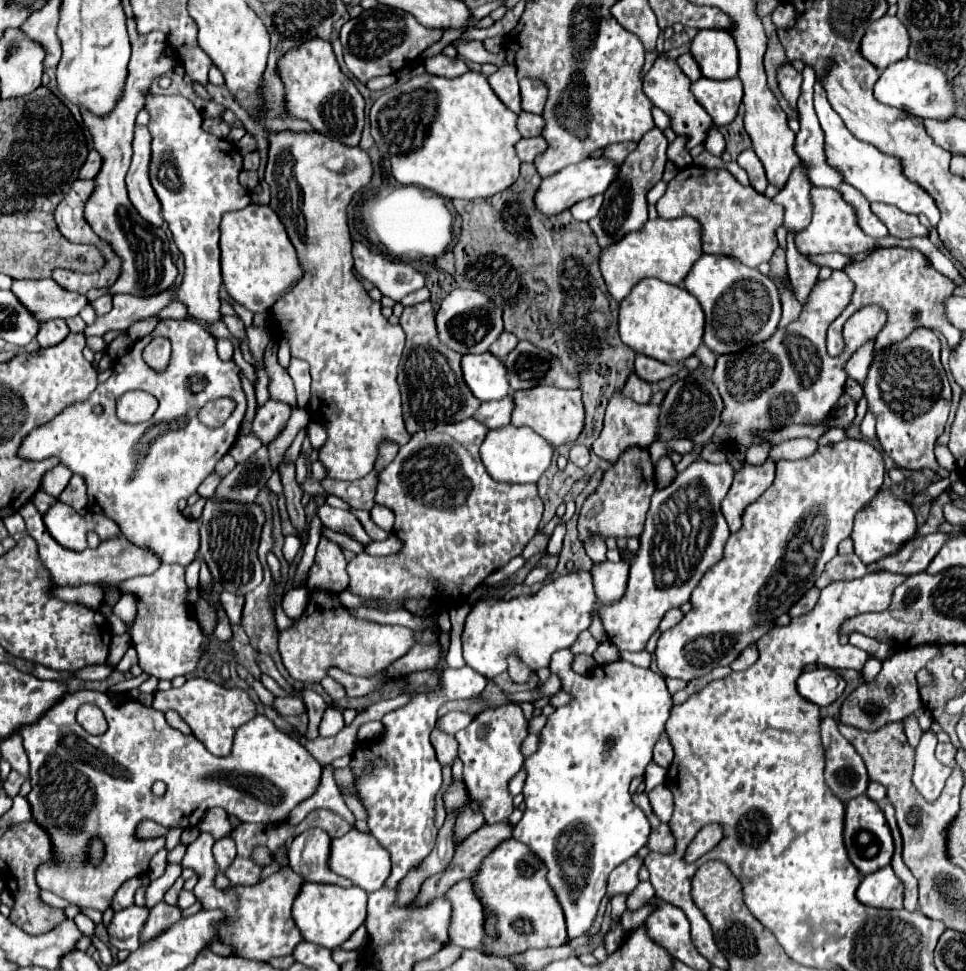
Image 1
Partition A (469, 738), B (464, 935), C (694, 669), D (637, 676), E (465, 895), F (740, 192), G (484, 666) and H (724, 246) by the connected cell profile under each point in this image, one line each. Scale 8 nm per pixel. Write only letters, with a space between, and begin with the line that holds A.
A
B E
C
D
F H
G

